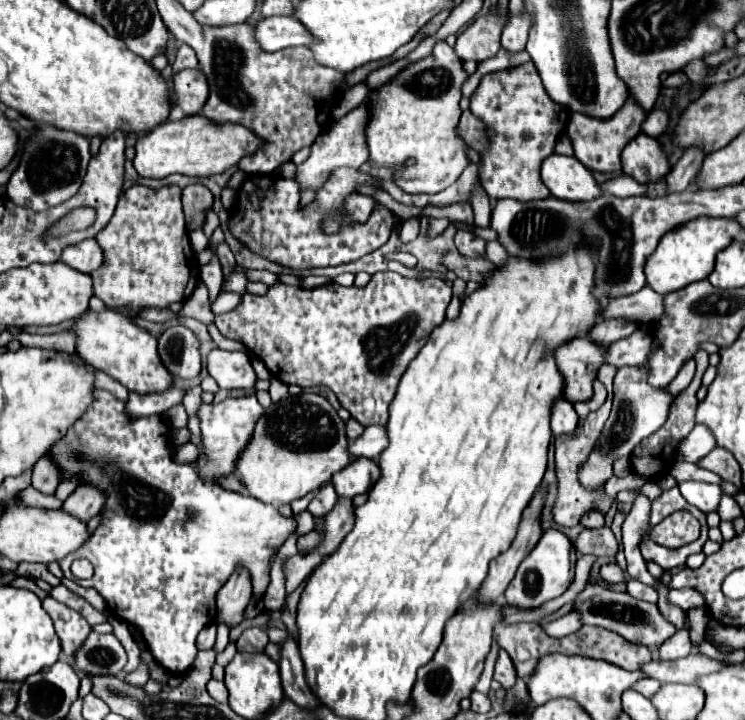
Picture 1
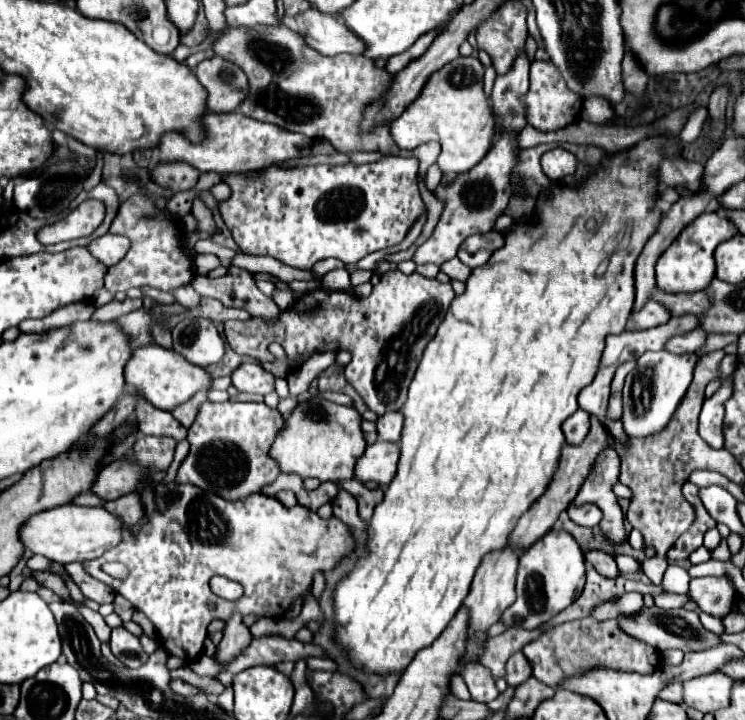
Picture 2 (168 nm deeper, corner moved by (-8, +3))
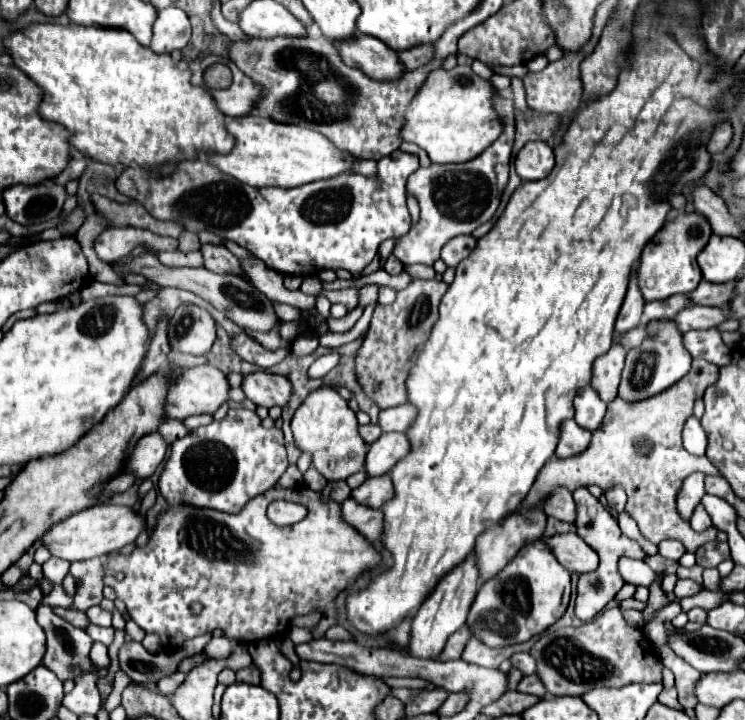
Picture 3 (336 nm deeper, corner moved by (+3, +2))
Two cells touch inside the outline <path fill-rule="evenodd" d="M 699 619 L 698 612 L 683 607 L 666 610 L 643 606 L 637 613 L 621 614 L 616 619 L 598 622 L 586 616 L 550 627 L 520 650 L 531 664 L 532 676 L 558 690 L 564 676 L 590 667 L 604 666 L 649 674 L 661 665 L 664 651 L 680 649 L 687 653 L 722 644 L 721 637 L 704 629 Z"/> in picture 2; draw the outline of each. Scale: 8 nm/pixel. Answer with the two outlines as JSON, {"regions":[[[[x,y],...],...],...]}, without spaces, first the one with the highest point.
{"regions":[[[[645,607],[632,613],[631,615],[621,614],[616,618],[620,630],[638,639],[639,642],[647,643],[648,646],[655,647],[660,653],[670,649],[680,649],[685,653],[690,651],[702,651],[703,648],[716,647],[722,644],[720,636],[704,629],[699,620],[698,612],[687,611],[686,609],[666,610],[654,607]]],[[[589,616],[550,627],[520,650],[531,664],[532,676],[556,690],[564,676],[571,676],[574,672],[590,667],[604,666],[620,671],[649,674],[661,665],[661,653],[656,651],[655,647],[639,642],[620,630],[616,619],[598,622]]]]}

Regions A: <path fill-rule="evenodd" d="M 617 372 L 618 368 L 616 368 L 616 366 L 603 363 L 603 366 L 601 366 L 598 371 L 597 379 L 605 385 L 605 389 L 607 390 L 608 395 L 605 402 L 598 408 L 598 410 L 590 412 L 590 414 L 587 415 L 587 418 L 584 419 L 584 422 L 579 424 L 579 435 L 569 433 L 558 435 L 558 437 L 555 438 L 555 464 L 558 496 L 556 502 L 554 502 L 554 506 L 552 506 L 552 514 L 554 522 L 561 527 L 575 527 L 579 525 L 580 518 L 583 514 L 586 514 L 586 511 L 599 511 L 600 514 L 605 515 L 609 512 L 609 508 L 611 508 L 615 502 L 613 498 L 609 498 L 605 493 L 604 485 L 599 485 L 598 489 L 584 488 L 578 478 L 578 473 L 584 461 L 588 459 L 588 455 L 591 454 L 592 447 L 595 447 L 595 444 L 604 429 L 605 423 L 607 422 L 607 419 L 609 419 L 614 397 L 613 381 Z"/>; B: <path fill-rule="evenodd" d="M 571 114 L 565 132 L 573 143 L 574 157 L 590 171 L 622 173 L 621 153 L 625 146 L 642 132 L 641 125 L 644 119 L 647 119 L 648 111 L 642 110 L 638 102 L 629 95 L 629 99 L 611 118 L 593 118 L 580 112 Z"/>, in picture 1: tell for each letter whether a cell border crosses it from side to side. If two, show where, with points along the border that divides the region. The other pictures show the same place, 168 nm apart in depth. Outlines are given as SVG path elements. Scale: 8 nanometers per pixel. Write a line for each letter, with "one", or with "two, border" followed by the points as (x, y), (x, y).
A: one
B: one

